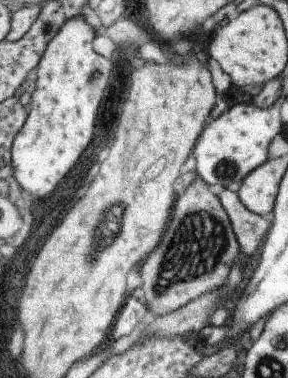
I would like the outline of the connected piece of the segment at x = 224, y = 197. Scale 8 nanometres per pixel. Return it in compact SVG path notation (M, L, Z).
M223 191L217 195L217 201L223 207L227 221L231 223L233 235L239 245L239 263L237 265L239 265L239 269L245 269L247 261L261 245L263 235L267 235L271 221L269 221L269 217L259 217L259 215L247 211L241 205L241 201L237 199L237 193Z

